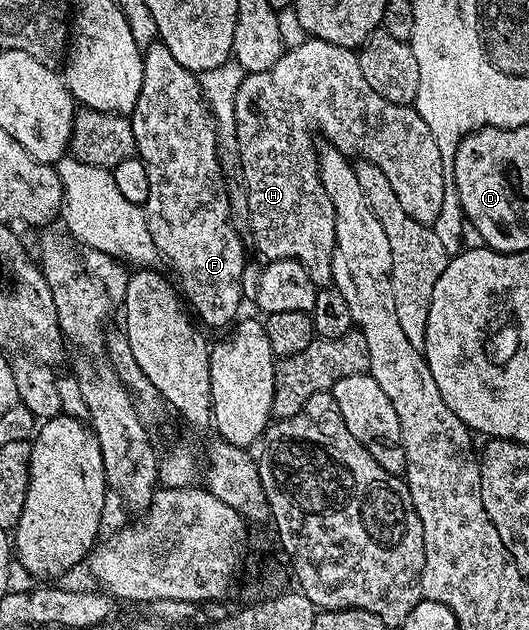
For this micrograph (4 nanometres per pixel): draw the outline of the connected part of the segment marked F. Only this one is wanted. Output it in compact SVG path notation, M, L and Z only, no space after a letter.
M161 42L150 43L143 51L143 84L137 105L133 105L129 118L137 157L144 163L146 176L149 177L145 212L153 245L183 278L178 280L178 290L197 319L199 314L198 322L226 328L240 314L239 302L243 299L243 239L231 220L233 208L227 179L223 176L225 167L221 162L219 128L199 88L196 72L179 64Z

